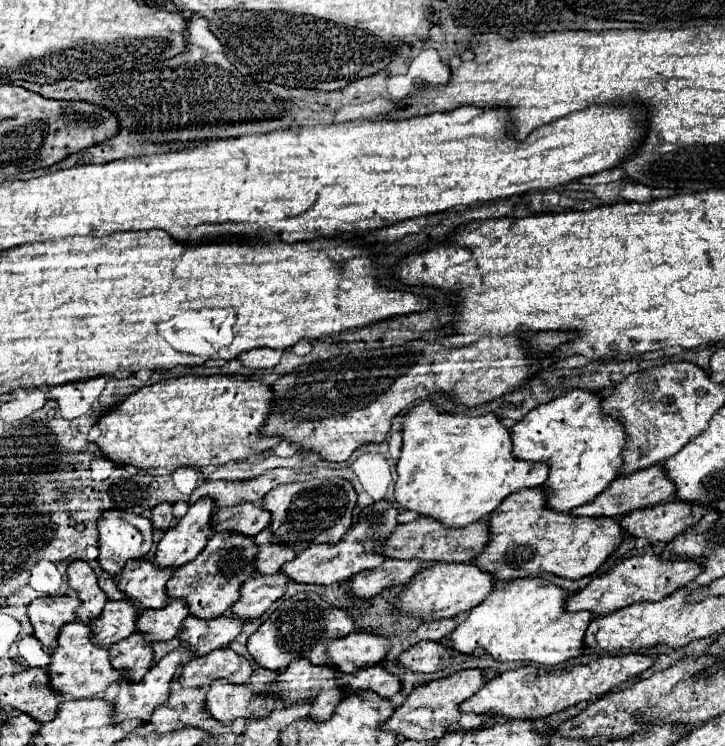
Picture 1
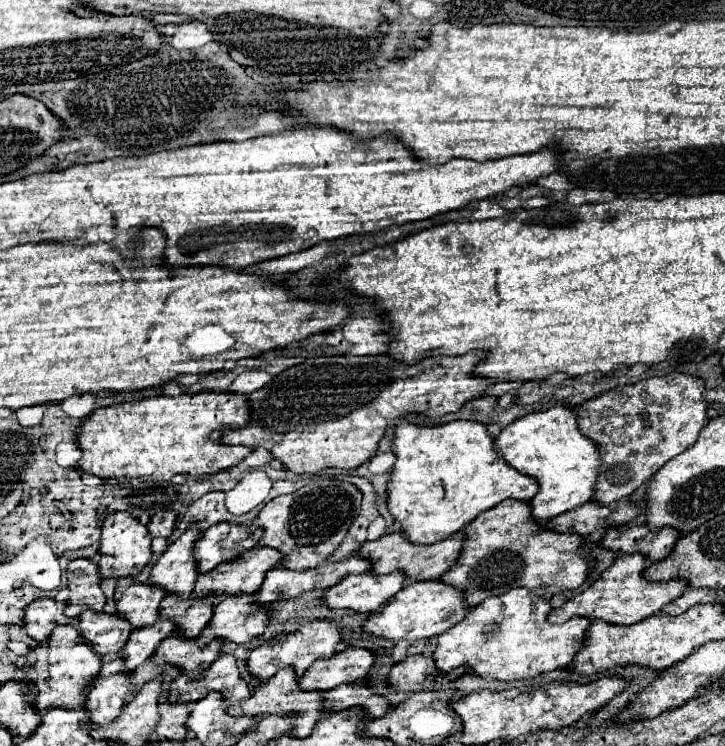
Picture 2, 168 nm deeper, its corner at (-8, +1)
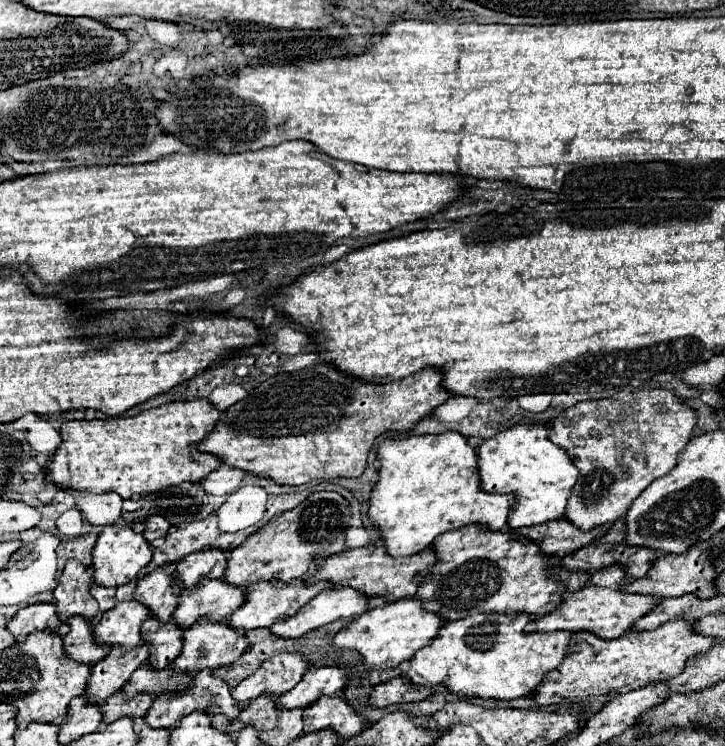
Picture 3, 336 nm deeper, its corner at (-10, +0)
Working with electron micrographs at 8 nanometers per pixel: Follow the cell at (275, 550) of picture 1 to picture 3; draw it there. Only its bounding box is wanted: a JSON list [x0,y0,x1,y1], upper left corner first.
[173,579,245,629]

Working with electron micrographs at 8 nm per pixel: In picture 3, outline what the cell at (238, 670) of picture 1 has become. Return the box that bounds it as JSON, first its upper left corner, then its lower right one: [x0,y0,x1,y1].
[145,671,241,729]

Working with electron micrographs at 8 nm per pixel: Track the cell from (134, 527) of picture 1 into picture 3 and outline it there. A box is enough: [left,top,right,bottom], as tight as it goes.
[93,525,151,587]

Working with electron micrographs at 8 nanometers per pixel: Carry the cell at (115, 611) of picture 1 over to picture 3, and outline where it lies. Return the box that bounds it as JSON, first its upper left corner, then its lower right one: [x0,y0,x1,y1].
[63,617,109,665]

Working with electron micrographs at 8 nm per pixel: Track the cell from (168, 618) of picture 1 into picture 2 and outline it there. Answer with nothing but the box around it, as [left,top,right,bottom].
[119,620,175,672]

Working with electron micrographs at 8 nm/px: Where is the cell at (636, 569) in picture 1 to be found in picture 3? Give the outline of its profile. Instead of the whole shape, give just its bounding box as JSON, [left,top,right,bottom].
[525,567,661,639]

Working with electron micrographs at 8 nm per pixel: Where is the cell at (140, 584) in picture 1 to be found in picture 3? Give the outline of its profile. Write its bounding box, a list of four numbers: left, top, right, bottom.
[93,599,147,651]

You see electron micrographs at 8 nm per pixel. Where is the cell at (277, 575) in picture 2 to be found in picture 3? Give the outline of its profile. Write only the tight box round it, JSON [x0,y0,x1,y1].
[227,581,327,631]

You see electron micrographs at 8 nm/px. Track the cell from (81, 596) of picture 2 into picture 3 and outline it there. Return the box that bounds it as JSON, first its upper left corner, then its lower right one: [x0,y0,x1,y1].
[53,559,97,621]

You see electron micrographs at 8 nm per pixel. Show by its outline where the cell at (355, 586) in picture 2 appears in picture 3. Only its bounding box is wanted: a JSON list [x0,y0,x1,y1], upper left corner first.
[269,589,367,639]

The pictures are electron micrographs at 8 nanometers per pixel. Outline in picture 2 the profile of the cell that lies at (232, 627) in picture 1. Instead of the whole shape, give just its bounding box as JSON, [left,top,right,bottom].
[155,634,223,676]

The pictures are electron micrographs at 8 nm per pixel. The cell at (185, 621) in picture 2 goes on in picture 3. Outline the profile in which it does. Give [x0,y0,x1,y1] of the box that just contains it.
[141,619,183,669]

